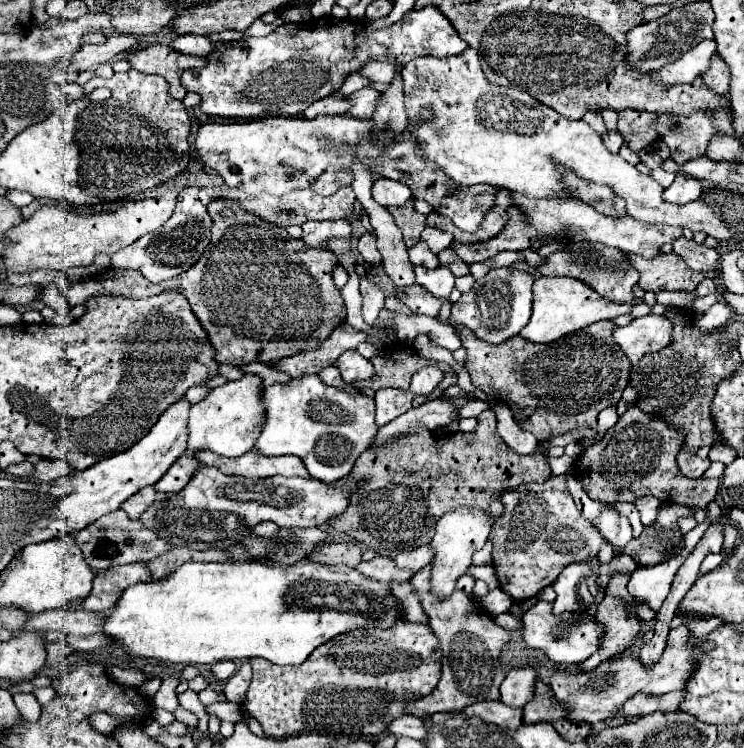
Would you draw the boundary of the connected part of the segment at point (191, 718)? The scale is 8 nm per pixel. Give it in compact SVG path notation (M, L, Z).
M181 705L173 711L173 717L175 717L177 721L181 721L181 723L189 725L189 727L197 727L197 715L195 715L195 713L191 713L191 711L187 711L187 709L183 709Z

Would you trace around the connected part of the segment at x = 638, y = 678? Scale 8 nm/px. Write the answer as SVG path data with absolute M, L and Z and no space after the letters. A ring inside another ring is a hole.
M677 627L669 631L667 647L661 657L661 661L653 667L645 667L637 659L613 659L613 663L601 663L601 667L593 671L555 671L551 675L551 689L555 693L555 699L569 711L569 717L573 721L587 721L597 723L601 719L615 717L613 707L621 707L629 697L635 693L649 693L649 695L661 695L669 691L677 691L685 687L685 679L693 673L693 651L687 643L689 629Z

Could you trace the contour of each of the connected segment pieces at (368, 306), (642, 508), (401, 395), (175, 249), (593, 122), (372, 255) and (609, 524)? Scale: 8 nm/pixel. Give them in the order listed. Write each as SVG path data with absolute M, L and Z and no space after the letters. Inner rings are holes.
M363 277L361 279L361 297L363 297L363 317L365 317L365 323L371 325L377 319L379 311L385 307L385 295L379 289L377 283L373 283L367 277Z
M648 495L641 497L637 507L639 507L639 513L641 517L641 523L644 526L651 526L656 521L659 508L663 503L657 498Z
M379 389L375 393L375 403L377 403L377 425L385 425L393 421L395 417L403 415L405 411L411 409L411 397L407 397L407 391L403 389Z
M197 187L183 189L177 195L171 219L165 225L161 225L159 229L139 237L135 243L117 251L111 257L111 265L115 269L137 269L153 283L173 279L179 273L185 273L191 265L195 265L197 259L201 257L201 253L205 251L205 247L209 245L211 225L213 225L213 219L209 215L207 207L197 197L197 191L199 191Z
M588 111L584 115L583 120L587 122L600 137L605 134L606 126L601 116L593 113L592 111Z
M365 233L359 243L357 243L357 249L361 253L361 257L371 265L371 267L377 267L381 265L381 253L377 251L377 245L375 245L377 237L371 233L371 241L369 241L369 233Z
M605 509L601 513L601 517L597 517L593 521L593 525L599 527L601 535L611 545L615 545L615 551L623 549L631 541L631 525L629 525L629 521L623 515L619 515L617 511L613 511L613 509Z

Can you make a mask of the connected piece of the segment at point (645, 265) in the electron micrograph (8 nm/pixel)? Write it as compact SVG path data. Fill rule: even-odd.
M629 255L633 259L633 267L641 273L641 287L645 291L693 291L703 279L715 279L719 275L719 267L707 273L697 273L685 265L685 261L675 255L657 255L653 261L641 259L639 255Z

